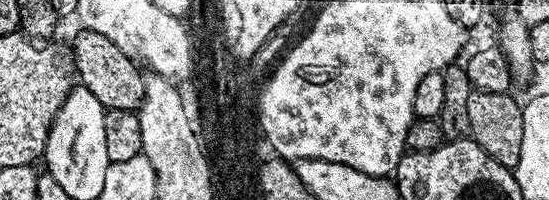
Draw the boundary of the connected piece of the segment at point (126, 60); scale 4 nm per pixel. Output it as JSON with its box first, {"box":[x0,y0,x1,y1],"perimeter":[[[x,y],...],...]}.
{"box":[72,29,146,112],"perimeter":[[[83,29],[78,33],[72,46],[77,82],[86,87],[107,111],[124,109],[137,112],[144,101],[146,75],[143,68],[103,34]]]}

